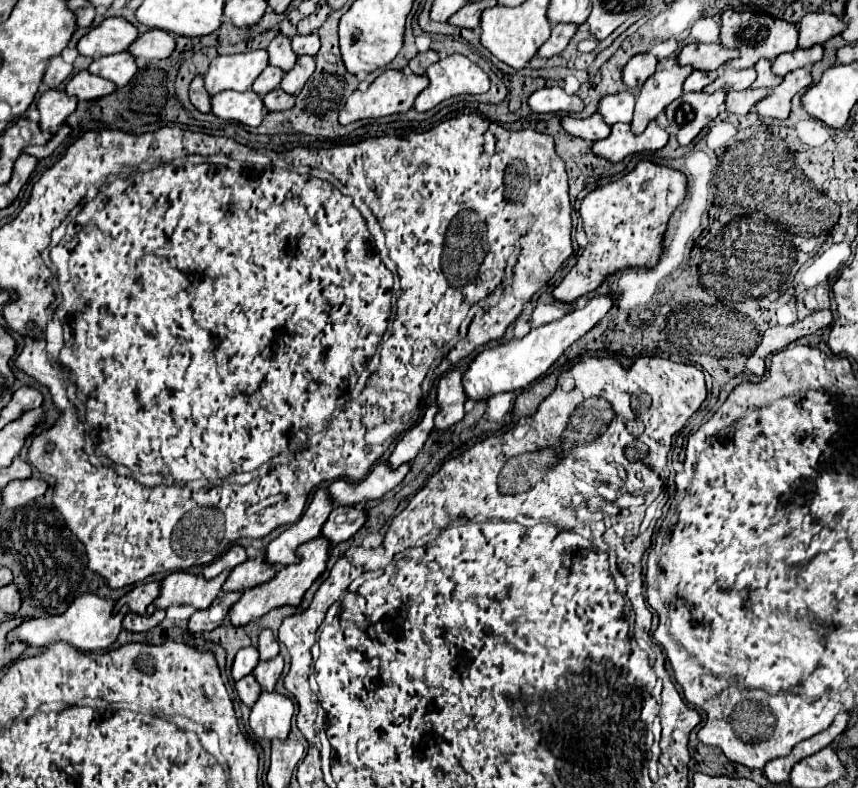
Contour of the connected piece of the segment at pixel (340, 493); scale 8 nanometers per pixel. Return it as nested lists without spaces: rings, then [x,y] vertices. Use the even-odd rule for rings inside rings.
[[[378,463],[370,469],[370,473],[360,481],[338,479],[330,485],[330,495],[336,503],[356,505],[372,499],[380,499],[384,493],[394,489],[410,471],[410,463],[400,465],[398,469],[390,469],[388,463]]]

